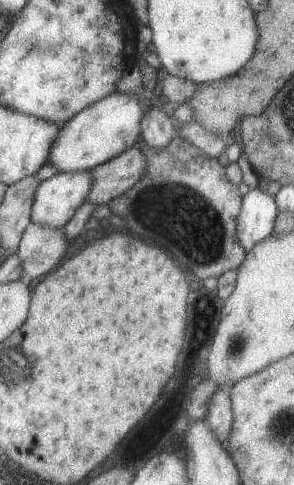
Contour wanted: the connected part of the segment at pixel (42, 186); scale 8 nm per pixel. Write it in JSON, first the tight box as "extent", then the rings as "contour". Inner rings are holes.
{"extent":[31,170,92,227],"contour":[[[91,170],[58,172],[42,180],[34,192],[31,223],[63,227],[86,201],[92,182]]]}

